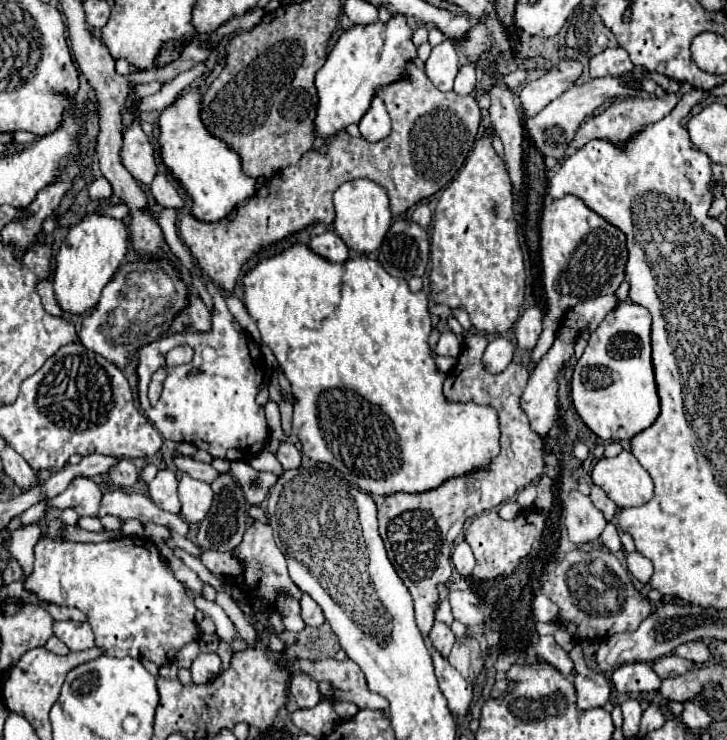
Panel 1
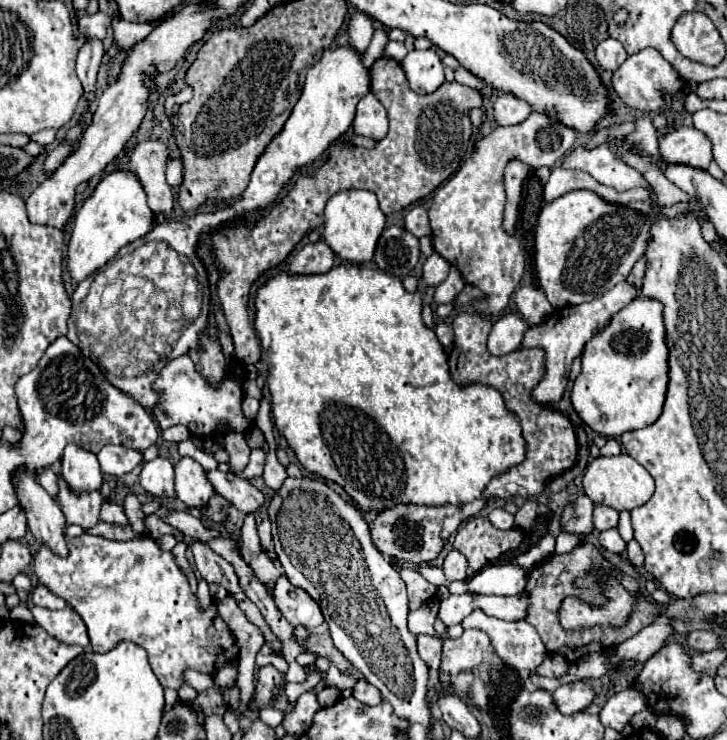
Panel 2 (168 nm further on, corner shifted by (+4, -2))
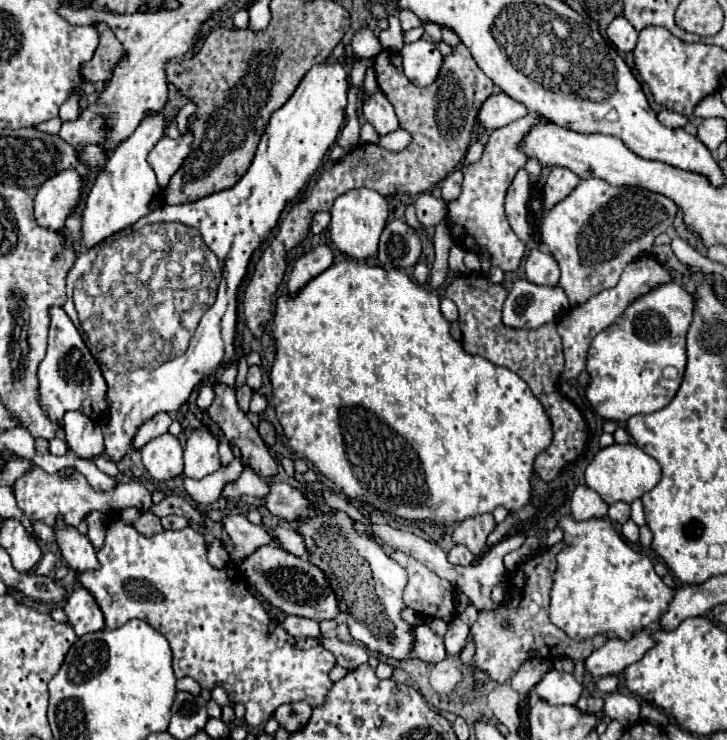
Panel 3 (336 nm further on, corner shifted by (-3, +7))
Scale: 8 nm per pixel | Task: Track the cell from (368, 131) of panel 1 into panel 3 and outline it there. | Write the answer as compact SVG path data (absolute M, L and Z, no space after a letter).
M380 90L372 92L368 96L368 100L364 100L364 104L362 104L362 118L366 122L370 122L380 136L400 128L392 104L384 98L384 94Z

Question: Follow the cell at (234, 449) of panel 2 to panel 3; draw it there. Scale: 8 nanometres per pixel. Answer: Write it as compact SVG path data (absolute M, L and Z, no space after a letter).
M242 386L240 390L236 390L236 398L238 398L238 406L244 414L248 414L250 410L250 396L252 396L252 390L248 386Z

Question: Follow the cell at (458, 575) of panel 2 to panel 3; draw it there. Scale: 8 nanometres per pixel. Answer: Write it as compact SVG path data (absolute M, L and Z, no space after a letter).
M456 544L450 552L448 552L448 562L450 564L456 564L456 566L470 566L474 562L474 554L466 548L466 546L460 546Z

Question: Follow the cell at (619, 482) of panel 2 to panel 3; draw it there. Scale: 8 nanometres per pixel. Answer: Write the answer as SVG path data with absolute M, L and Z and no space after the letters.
M612 444L608 448L602 448L588 464L584 476L588 488L598 492L606 504L614 504L620 500L630 504L636 498L642 498L646 492L650 492L662 478L660 464L652 456L642 452L636 444Z

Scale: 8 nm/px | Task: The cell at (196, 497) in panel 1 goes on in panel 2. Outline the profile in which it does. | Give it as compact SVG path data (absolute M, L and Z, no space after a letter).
M181 457L179 463L175 465L175 493L177 493L177 499L181 499L187 507L203 507L215 491L209 479L205 479L205 469L195 459Z

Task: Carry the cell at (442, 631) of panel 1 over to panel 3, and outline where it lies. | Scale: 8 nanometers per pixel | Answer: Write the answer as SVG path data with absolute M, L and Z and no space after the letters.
M420 624L416 626L416 650L414 650L416 658L434 664L444 660L446 650L444 650L444 642L442 638L430 630L428 624Z

